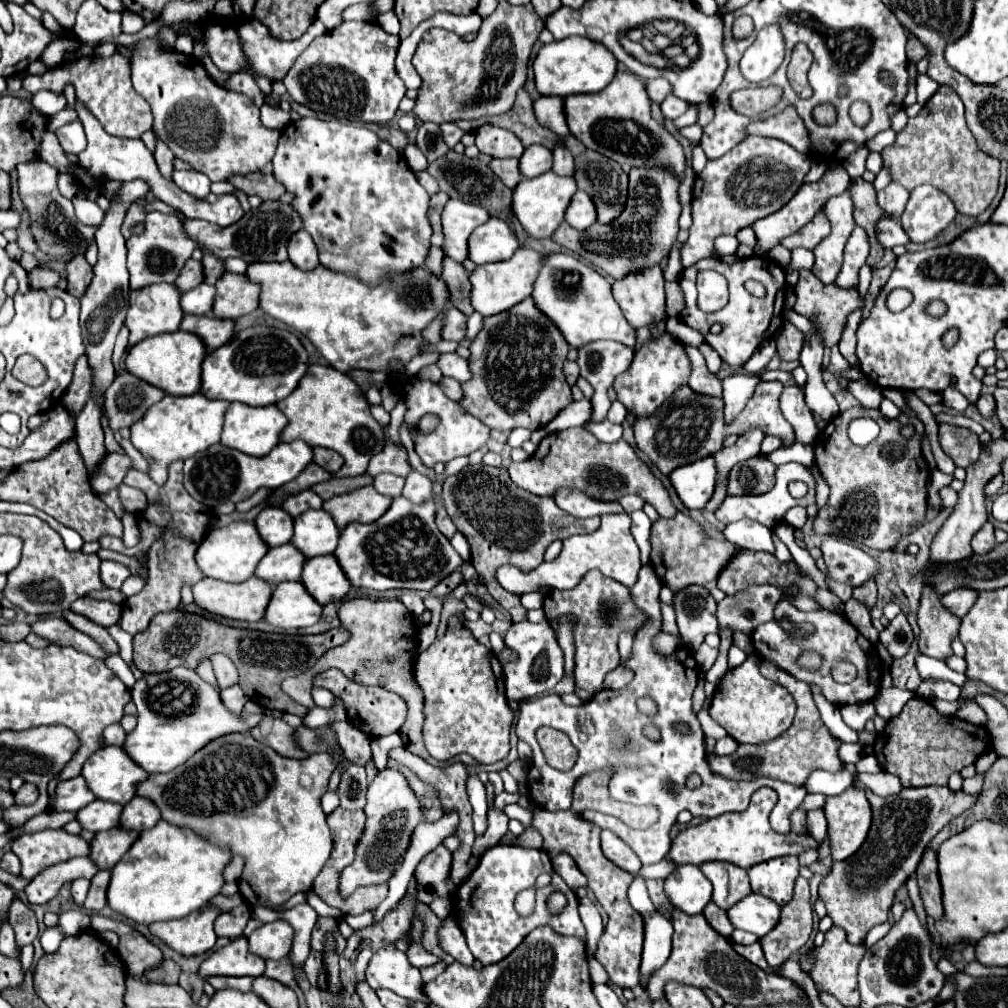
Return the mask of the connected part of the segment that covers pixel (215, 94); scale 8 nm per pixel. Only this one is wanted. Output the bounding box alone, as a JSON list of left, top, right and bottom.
[132,39,282,181]

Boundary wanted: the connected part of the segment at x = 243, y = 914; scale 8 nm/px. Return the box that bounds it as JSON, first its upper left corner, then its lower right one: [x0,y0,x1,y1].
[214,907,250,937]

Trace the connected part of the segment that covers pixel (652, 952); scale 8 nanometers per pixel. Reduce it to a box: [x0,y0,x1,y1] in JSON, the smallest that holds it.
[640,917,672,983]

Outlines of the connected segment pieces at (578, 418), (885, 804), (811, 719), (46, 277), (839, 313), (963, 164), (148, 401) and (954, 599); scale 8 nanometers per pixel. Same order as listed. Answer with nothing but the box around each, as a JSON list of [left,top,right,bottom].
[[546,399,592,433],[818,785,980,945],[708,661,842,785],[28,267,60,289],[794,271,864,347],[882,85,1000,217],[106,371,166,429],[940,589,976,617]]

